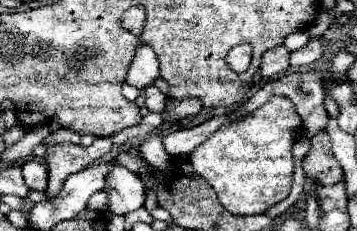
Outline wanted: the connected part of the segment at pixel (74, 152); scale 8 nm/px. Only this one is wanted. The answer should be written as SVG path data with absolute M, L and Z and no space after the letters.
M101 137L95 139L95 143L91 147L83 147L83 145L47 145L47 169L49 169L49 187L45 191L47 199L53 199L59 195L61 185L65 183L65 179L71 173L77 173L81 169L85 169L87 165L99 161L105 153L109 153L111 149L111 139L109 137Z

